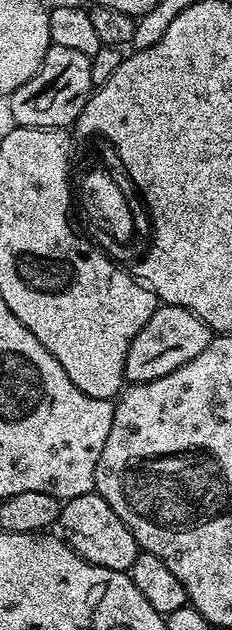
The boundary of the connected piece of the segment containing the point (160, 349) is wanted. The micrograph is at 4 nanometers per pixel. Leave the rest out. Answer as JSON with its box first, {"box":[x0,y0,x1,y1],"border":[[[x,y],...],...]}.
{"box":[126,305,212,382],"border":[[[159,305],[156,312],[136,332],[136,340],[132,340],[132,348],[128,348],[128,360],[126,361],[126,382],[147,382],[148,380],[160,380],[160,376],[168,376],[168,372],[176,372],[188,360],[200,356],[204,348],[208,348],[212,331],[200,316],[196,316],[191,310],[185,310],[179,306]]]}

